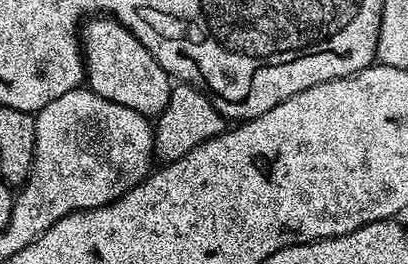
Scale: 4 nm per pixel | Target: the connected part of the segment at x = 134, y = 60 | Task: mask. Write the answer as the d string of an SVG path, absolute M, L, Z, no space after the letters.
M110 17L88 18L81 27L81 50L90 91L148 117L157 117L165 110L173 80L128 27Z

